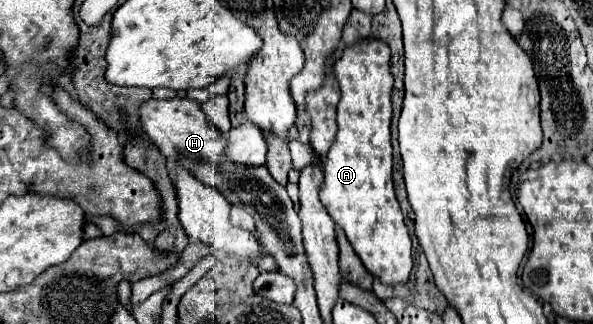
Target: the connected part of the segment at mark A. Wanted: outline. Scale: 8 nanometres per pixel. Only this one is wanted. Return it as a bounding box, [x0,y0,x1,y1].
[320,40,412,286]

